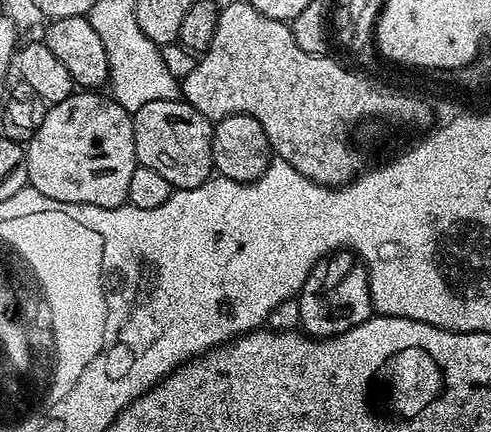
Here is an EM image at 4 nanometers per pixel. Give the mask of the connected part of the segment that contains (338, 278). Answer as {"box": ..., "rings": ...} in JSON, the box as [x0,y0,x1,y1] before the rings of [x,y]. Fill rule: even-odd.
{"box":[297,250,373,338],"rings":[[[336,250],[322,258],[309,272],[297,299],[302,333],[313,338],[332,338],[344,334],[349,332],[349,328],[357,328],[357,324],[373,314],[367,267],[349,250]]]}

